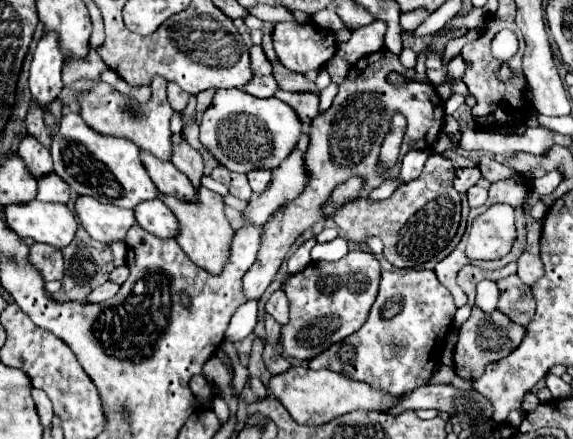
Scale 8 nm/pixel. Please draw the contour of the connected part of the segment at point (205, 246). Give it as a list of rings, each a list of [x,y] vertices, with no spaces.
[[[206,188],[198,190],[198,204],[182,204],[180,200],[170,200],[170,196],[162,194],[158,198],[166,202],[166,206],[176,214],[180,222],[182,236],[178,236],[178,244],[182,246],[186,256],[194,260],[194,264],[200,266],[202,270],[210,272],[212,276],[218,276],[230,256],[230,244],[234,238],[234,230],[224,214],[224,198]]]

